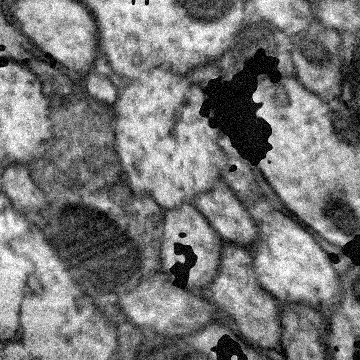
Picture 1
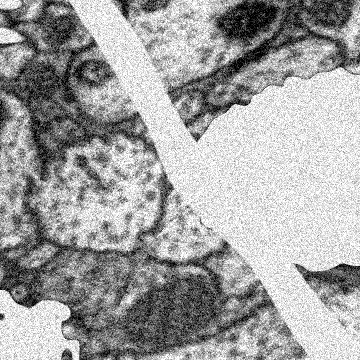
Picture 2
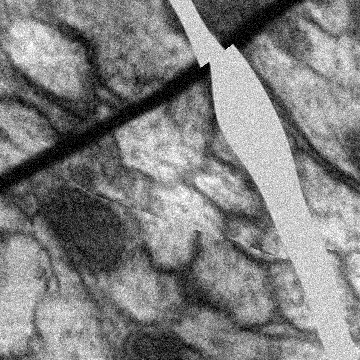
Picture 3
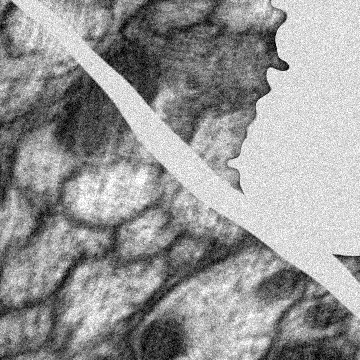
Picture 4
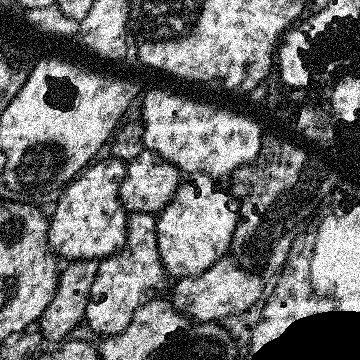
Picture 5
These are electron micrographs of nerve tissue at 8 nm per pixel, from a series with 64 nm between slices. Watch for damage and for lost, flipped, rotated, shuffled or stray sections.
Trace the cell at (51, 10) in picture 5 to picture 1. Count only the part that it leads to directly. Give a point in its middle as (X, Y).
(338, 9)

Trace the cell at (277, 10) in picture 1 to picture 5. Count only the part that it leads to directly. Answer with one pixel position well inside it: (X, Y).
(105, 27)

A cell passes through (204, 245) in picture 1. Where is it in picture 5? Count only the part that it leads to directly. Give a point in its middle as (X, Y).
(199, 230)

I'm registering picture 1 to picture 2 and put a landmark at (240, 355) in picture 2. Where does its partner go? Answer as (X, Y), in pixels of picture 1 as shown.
(61, 318)

